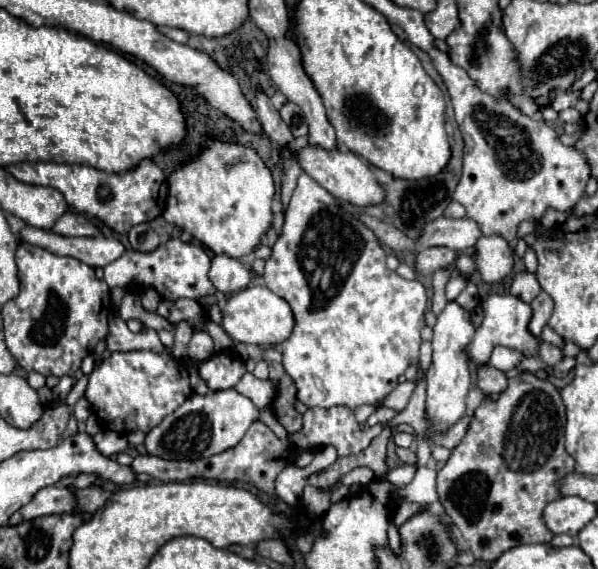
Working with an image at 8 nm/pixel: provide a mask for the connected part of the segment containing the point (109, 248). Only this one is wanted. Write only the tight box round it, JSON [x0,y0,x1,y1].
[19,225,125,267]

